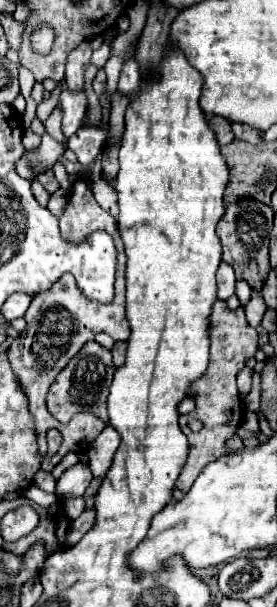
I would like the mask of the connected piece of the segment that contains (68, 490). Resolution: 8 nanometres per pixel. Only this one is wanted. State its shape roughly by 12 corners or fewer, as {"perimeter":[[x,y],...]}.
{"perimeter":[[88,462],[68,468],[56,482],[60,500],[78,498],[92,482]]}

